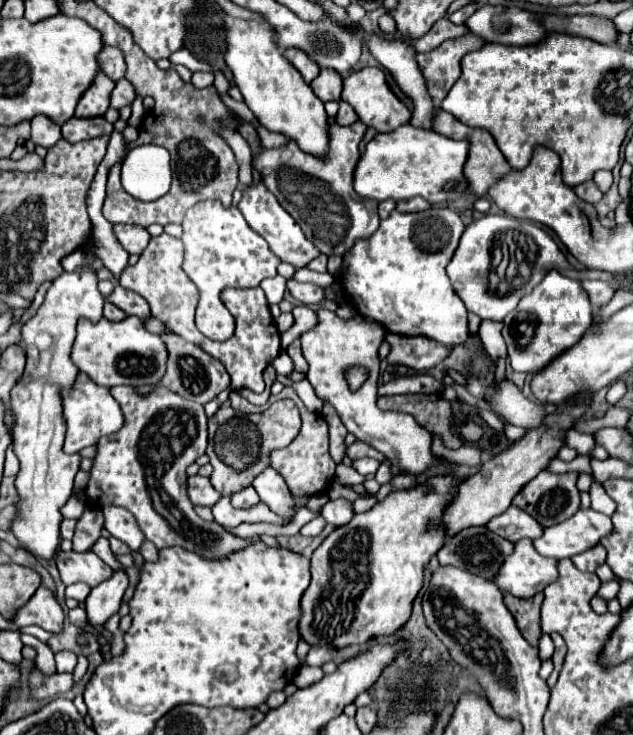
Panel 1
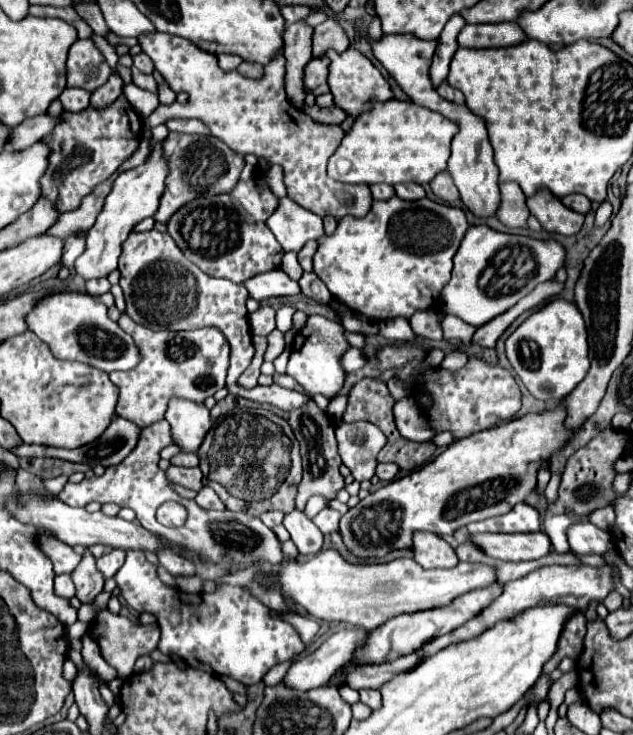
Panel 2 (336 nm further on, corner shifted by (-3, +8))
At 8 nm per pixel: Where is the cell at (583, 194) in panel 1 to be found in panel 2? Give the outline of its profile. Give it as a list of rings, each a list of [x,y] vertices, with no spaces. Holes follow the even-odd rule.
[[[572,193],[572,195],[566,195],[560,199],[568,209],[572,211],[578,211],[578,213],[588,213],[590,211],[590,199],[586,199],[584,195],[578,195],[578,193]]]

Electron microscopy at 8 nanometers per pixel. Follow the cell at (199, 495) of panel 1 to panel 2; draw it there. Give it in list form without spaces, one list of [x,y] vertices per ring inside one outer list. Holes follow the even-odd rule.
[[[170,465],[166,469],[166,475],[176,485],[182,485],[182,487],[188,487],[188,489],[194,489],[194,491],[202,489],[202,471],[198,467],[190,469],[190,467],[174,467],[174,465]]]

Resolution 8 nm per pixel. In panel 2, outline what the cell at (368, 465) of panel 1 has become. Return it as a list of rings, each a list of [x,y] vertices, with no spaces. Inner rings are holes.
[[[368,421],[358,423],[338,423],[336,439],[340,447],[340,457],[344,465],[352,471],[352,477],[362,483],[364,479],[374,477],[374,469],[378,465],[376,455],[384,447],[384,433]]]

